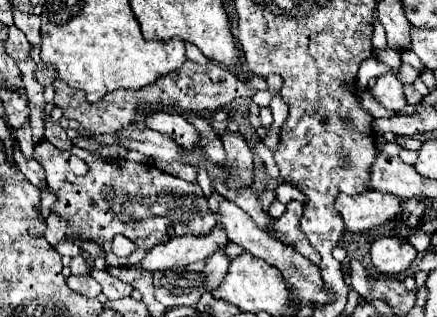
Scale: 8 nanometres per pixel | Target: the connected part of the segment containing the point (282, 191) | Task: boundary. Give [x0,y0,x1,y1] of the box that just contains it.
[275,184,307,204]

